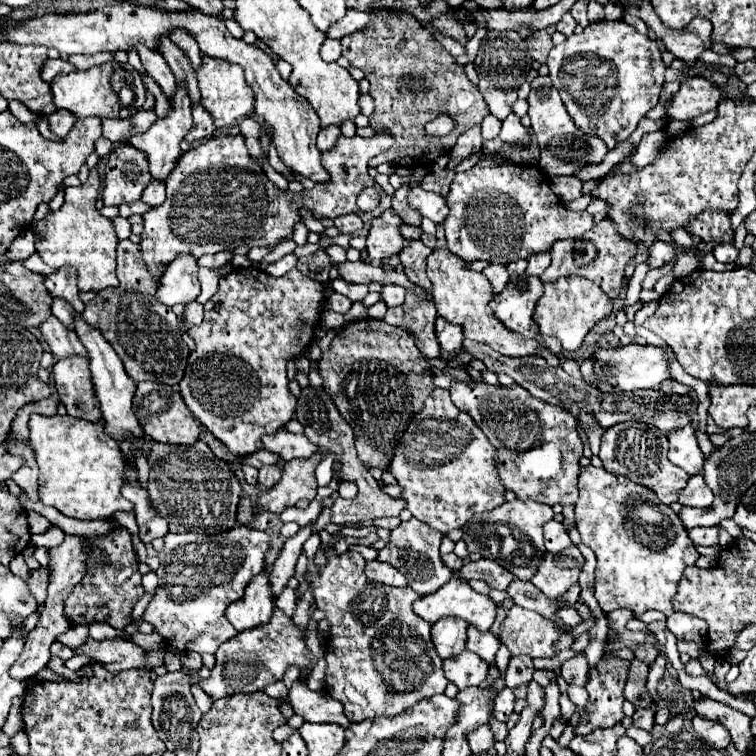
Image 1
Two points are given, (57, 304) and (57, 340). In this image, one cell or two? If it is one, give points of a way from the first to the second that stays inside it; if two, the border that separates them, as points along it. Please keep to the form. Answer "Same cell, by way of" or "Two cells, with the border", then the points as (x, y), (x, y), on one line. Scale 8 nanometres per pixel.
Two cells, with the border (53, 314), (62, 323), (64, 323), (64, 325), (66, 325), (67, 328), (73, 330)

